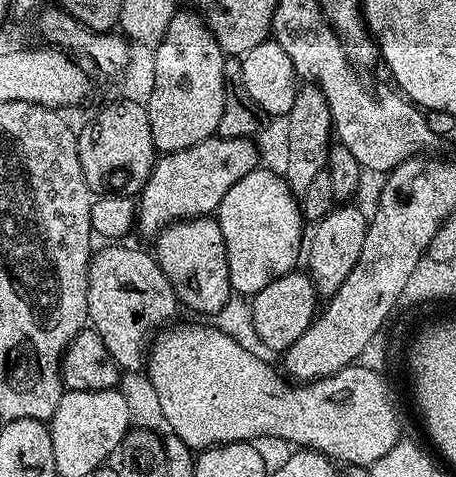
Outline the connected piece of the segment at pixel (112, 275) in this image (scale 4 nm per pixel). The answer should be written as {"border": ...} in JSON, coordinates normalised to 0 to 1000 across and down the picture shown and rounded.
{"border":[[[250,507],[239,516],[224,516],[224,520],[204,530],[197,539],[197,564],[189,570],[189,581],[197,597],[193,600],[193,658],[197,669],[193,673],[195,686],[208,688],[219,700],[219,709],[228,717],[228,725],[237,725],[237,742],[246,742],[246,751],[265,771],[270,782],[294,780],[314,769],[316,757],[325,746],[325,723],[331,719],[333,706],[349,692],[366,686],[384,669],[379,667],[388,654],[395,654],[395,639],[390,635],[390,618],[377,608],[377,591],[368,591],[368,583],[360,583],[360,566],[351,566],[344,543],[327,526],[309,528],[303,520],[274,520],[279,514],[268,507]]]}

